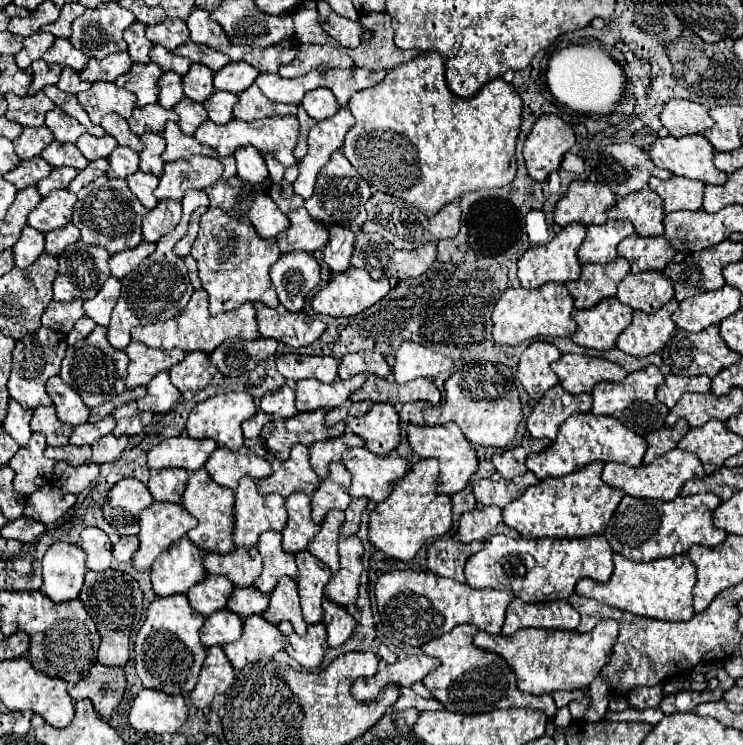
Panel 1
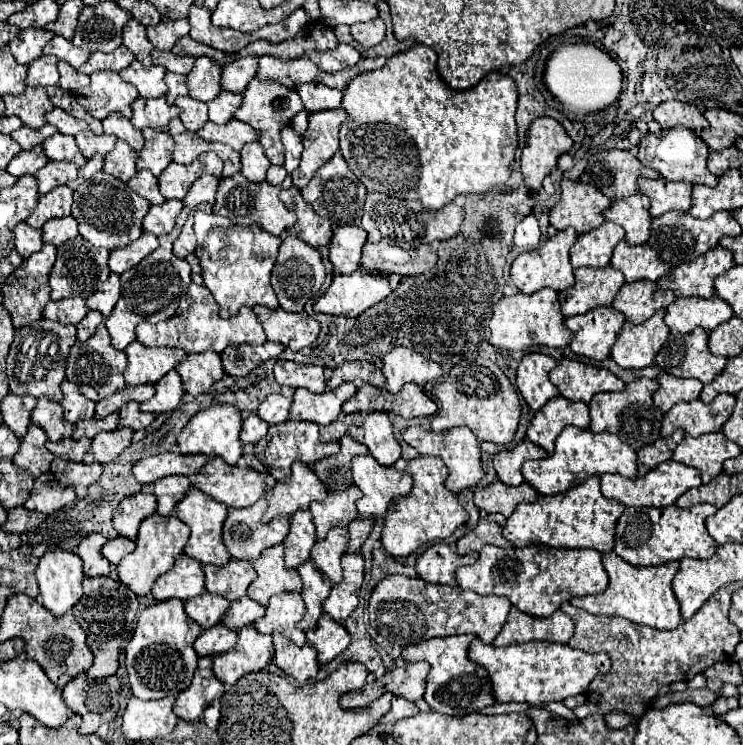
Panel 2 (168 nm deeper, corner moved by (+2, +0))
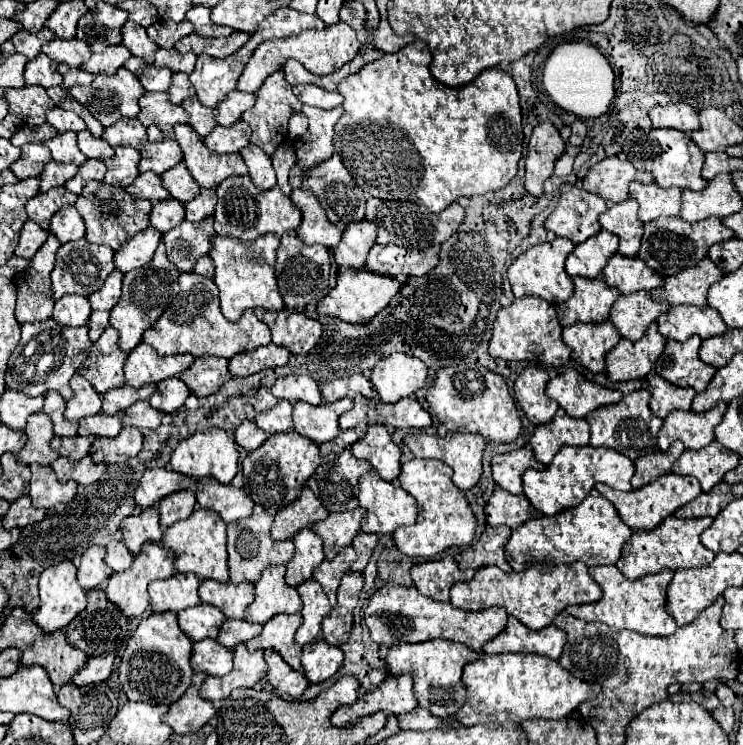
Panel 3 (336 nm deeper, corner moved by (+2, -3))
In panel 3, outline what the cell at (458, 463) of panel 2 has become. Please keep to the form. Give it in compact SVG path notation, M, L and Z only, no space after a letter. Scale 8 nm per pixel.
M450 433L446 437L438 435L406 435L404 445L414 453L414 457L422 459L438 459L444 461L454 469L454 485L462 491L472 489L482 475L482 453L486 447L486 439L480 435L470 435L470 433Z

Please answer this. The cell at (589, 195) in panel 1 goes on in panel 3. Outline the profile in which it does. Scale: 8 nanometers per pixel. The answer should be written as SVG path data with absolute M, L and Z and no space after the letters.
M564 183L560 191L560 203L548 217L548 231L572 239L572 243L582 243L596 235L602 229L598 215L606 211L606 201L570 183Z

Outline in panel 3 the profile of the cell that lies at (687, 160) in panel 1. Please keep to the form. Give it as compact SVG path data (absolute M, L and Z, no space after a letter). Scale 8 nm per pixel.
M632 129L628 137L622 143L622 151L626 153L628 161L640 169L648 171L654 177L654 183L658 187L678 187L678 189L692 189L692 191L702 191L706 187L706 181L700 175L700 169L704 165L704 153L692 143L692 139L674 129Z

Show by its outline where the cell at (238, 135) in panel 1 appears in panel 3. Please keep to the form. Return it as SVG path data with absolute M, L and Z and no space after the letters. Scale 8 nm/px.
M242 119L228 129L216 125L214 131L208 137L204 137L204 143L216 153L238 153L250 143L250 125Z

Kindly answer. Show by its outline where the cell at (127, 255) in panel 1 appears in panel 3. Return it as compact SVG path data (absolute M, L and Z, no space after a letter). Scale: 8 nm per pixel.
M152 227L136 233L114 253L116 269L120 269L122 273L128 273L132 269L138 269L138 267L150 263L160 239L162 239L162 233L154 231Z

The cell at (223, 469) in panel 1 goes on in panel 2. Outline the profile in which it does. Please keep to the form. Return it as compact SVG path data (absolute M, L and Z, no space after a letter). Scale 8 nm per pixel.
M220 456L210 458L202 466L194 486L230 508L252 506L268 488L258 470L248 466L230 466Z

